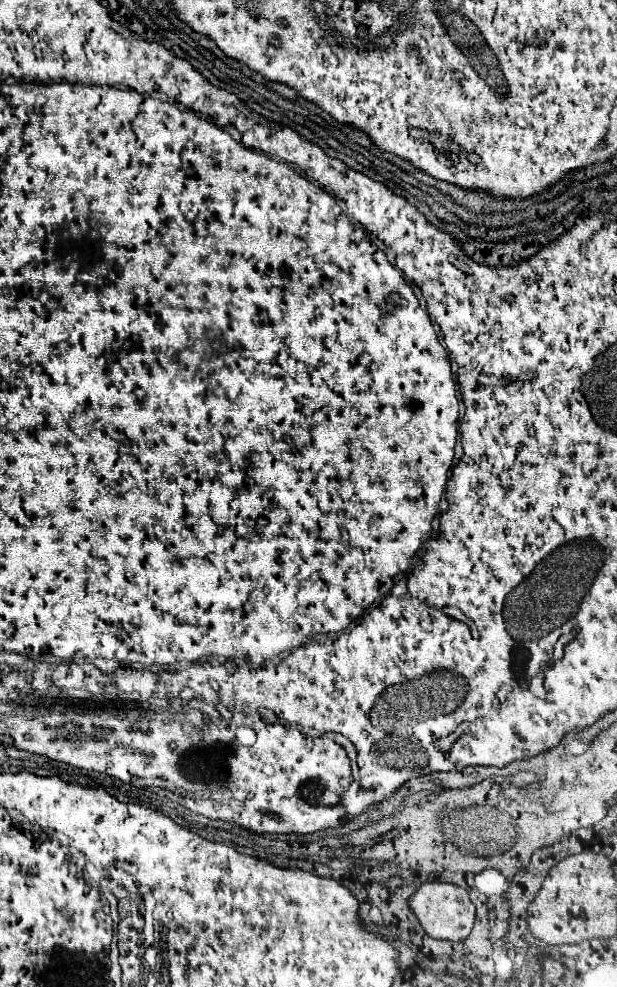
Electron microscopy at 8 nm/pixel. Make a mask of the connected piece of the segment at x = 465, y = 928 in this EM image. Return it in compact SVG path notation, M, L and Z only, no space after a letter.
M427 882L423 884L409 900L415 916L419 918L423 930L435 940L451 940L461 942L471 934L475 922L475 904L469 898L465 888L447 882Z

